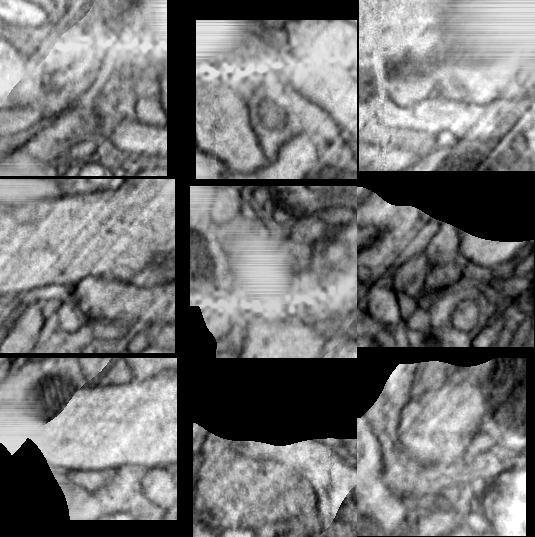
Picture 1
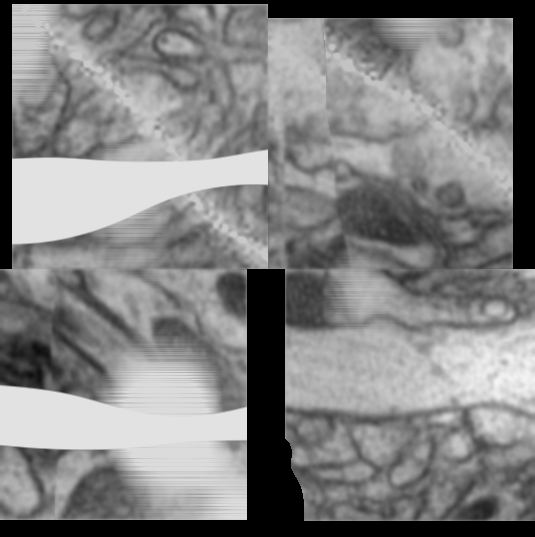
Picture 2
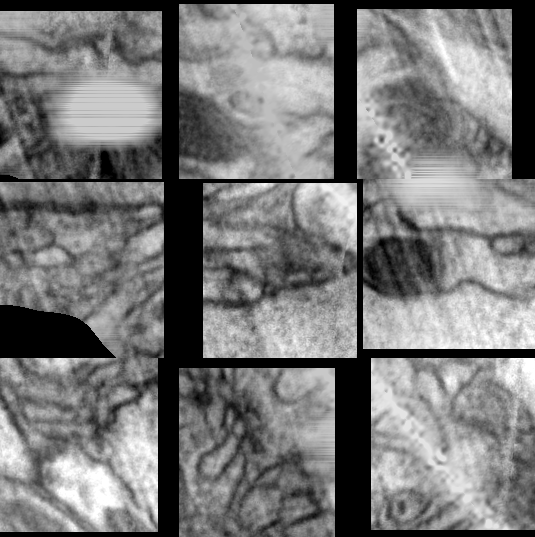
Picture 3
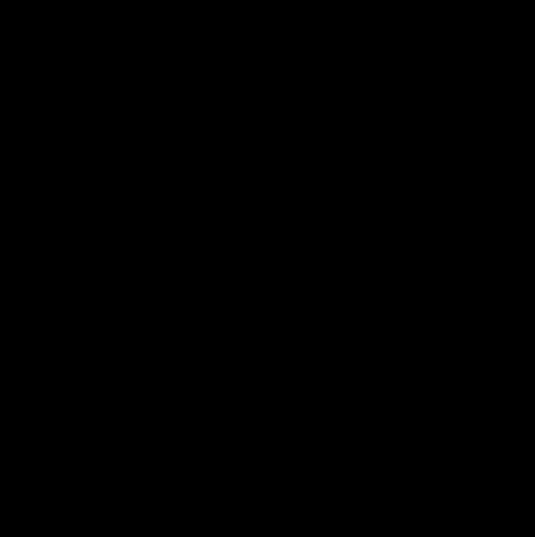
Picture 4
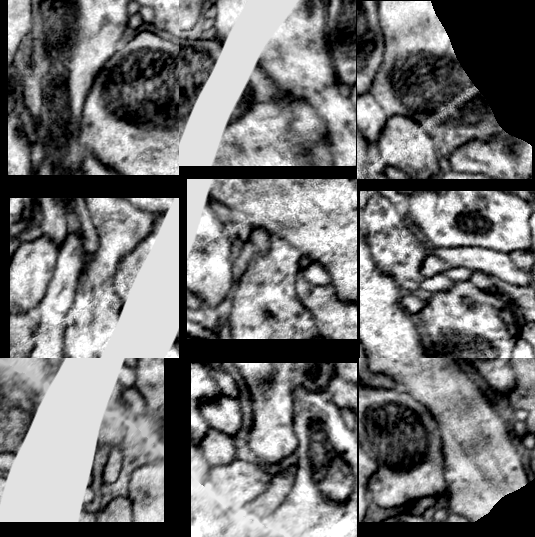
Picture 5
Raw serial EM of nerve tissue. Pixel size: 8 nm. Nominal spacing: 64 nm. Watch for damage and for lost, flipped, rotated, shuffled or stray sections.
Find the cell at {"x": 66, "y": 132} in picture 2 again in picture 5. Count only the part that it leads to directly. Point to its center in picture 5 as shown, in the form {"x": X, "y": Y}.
{"x": 240, "y": 481}

